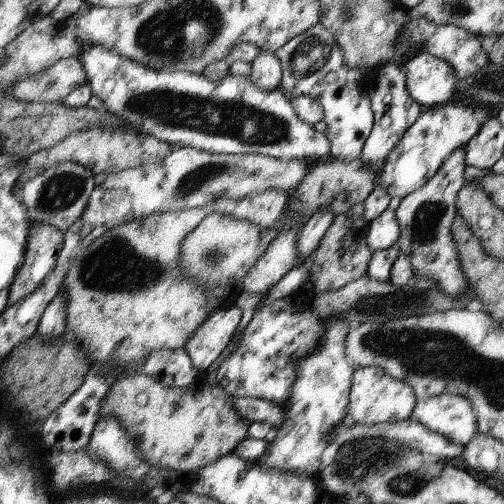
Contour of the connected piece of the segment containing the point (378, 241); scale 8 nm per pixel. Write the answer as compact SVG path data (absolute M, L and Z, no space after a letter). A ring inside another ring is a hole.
M387 208L378 219L369 222L367 243L372 252L390 248L399 239L399 224L395 210Z

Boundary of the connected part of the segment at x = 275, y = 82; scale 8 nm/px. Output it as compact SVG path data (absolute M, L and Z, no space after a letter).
M260 50L251 65L251 73L248 77L259 90L270 92L279 88L283 68L275 53Z

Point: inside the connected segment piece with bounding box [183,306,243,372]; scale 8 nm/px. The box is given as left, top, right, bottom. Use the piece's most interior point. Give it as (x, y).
(204, 345)

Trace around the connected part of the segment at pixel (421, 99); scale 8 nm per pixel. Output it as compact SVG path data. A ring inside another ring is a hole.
M428 51L417 53L404 66L407 89L420 104L438 106L456 102L455 84L458 73L450 62L432 56Z

